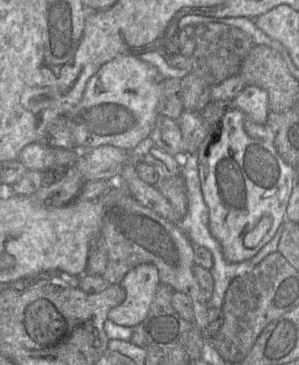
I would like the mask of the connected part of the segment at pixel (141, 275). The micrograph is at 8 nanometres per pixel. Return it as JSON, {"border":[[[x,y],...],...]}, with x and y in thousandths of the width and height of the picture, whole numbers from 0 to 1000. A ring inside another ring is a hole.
{"border":[[[482,721],[438,737],[401,775],[421,803],[418,822],[368,847],[358,874],[421,896],[475,885],[532,778],[528,740],[515,726]]]}

